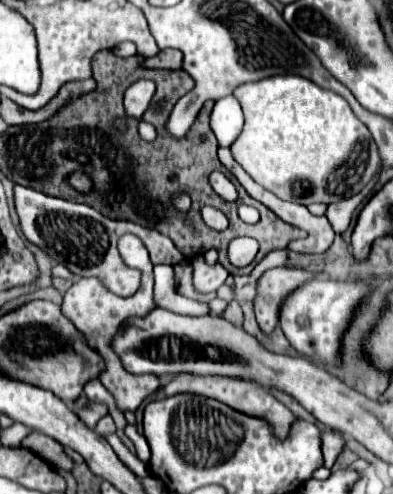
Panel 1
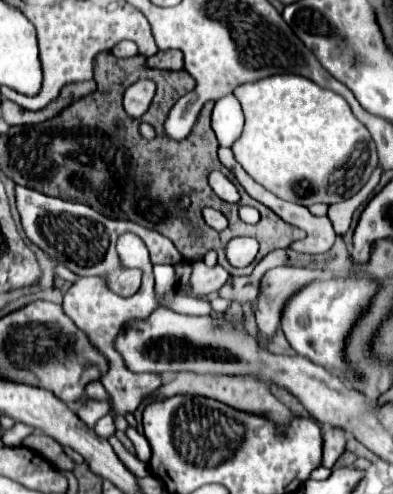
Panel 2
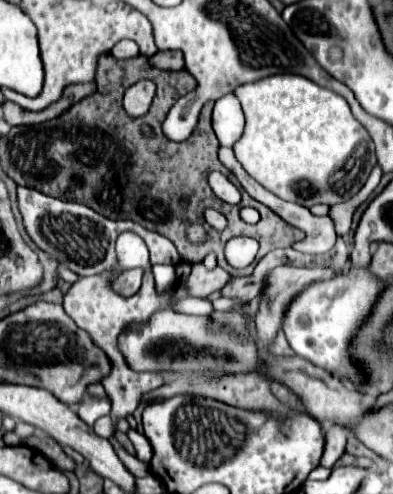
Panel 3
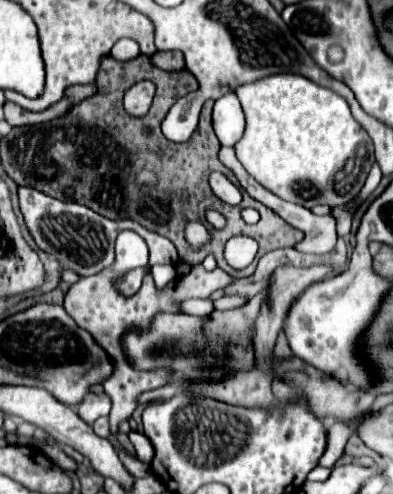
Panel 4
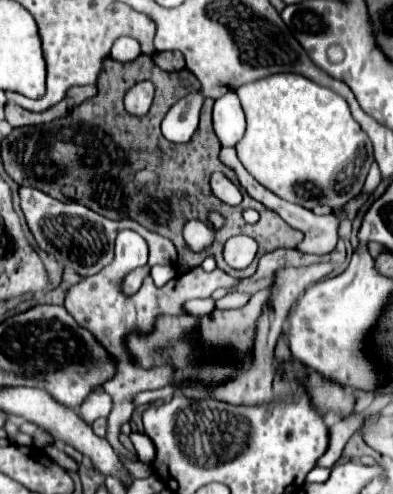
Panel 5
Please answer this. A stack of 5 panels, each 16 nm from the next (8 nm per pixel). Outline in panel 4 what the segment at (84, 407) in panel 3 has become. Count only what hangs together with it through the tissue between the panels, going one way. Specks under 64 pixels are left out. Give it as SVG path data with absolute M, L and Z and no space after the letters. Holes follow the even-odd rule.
M90 394L78 406L78 414L86 424L92 424L96 418L108 416L110 408L112 408L112 404L110 404L108 394Z

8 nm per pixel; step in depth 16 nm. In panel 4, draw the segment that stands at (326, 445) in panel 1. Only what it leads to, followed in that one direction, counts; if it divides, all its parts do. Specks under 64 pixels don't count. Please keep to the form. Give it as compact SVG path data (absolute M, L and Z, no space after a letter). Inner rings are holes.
M328 417L324 419L323 423L326 428L328 446L326 446L326 452L324 452L318 464L322 467L332 468L342 456L349 434L355 432L359 420L343 423L333 417Z

